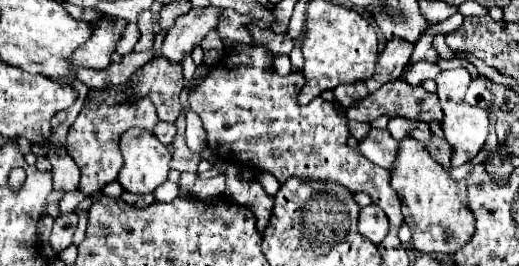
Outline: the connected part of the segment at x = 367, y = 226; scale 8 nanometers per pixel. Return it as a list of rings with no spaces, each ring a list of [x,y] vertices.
[[[374,204],[362,208],[358,214],[358,232],[370,242],[380,244],[388,232],[386,214],[380,208],[374,208]]]

